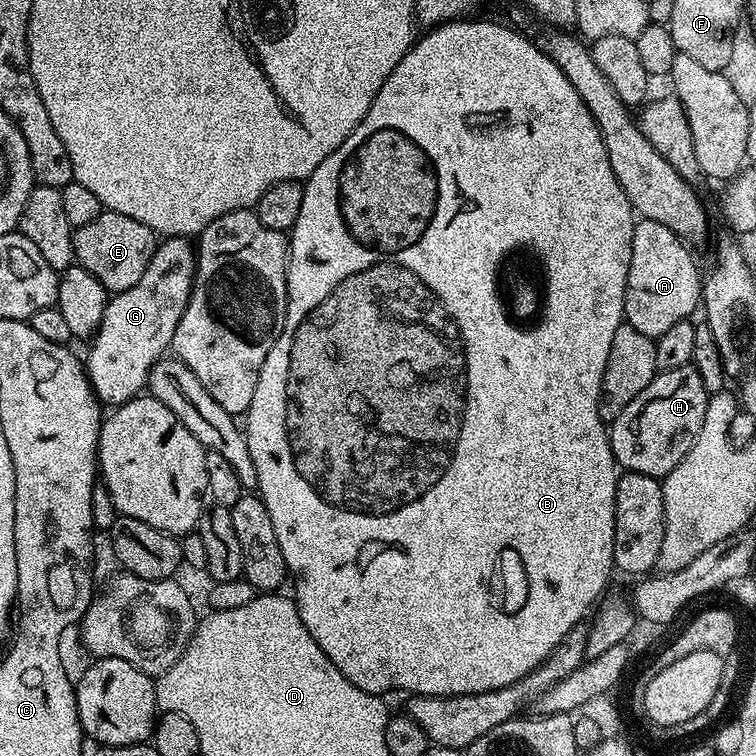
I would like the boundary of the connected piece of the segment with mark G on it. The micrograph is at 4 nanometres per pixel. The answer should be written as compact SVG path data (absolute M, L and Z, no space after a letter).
M170 236L157 243L150 266L146 266L146 274L142 274L130 290L122 290L109 299L100 328L91 337L88 360L86 356L88 380L101 405L119 406L145 391L148 371L169 351L174 330L192 297L195 278L193 241Z

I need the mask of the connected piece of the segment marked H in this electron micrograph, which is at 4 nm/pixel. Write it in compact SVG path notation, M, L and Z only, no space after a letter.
M692 364L678 366L678 370L657 371L650 386L611 421L608 441L612 443L617 465L626 472L657 478L668 476L686 458L690 446L694 446L706 418L708 397L702 378Z

